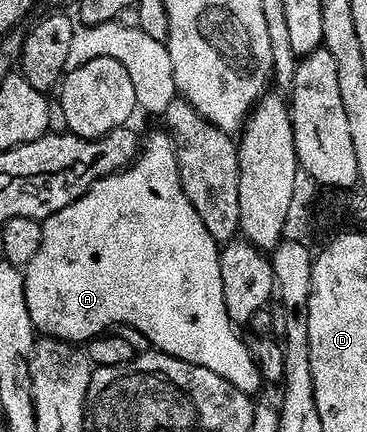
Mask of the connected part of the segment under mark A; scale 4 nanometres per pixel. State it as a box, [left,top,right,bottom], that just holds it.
[24,129,263,396]

